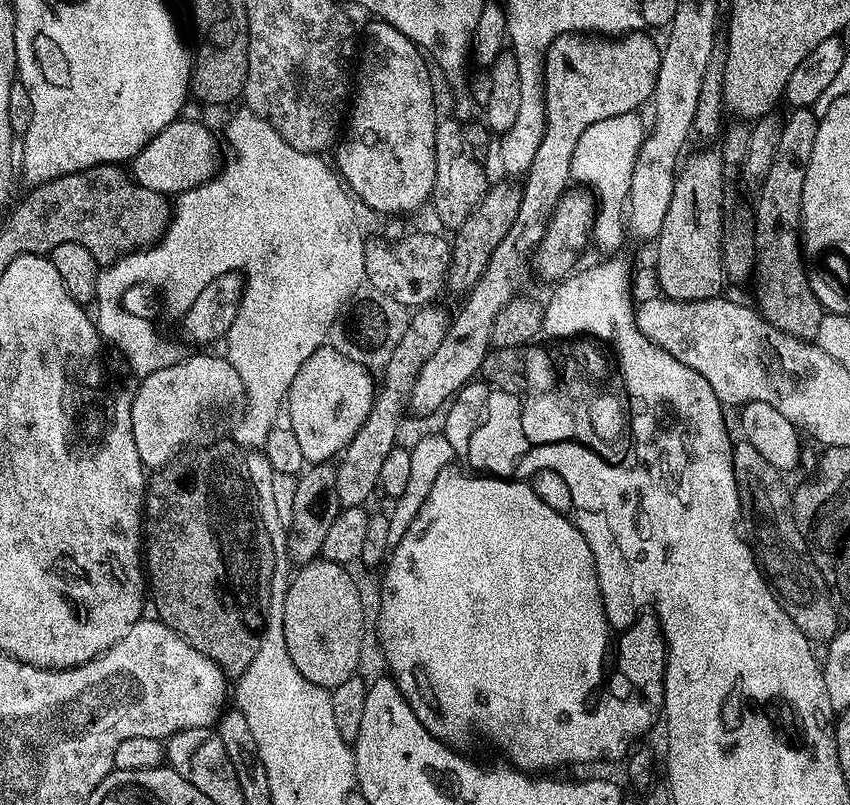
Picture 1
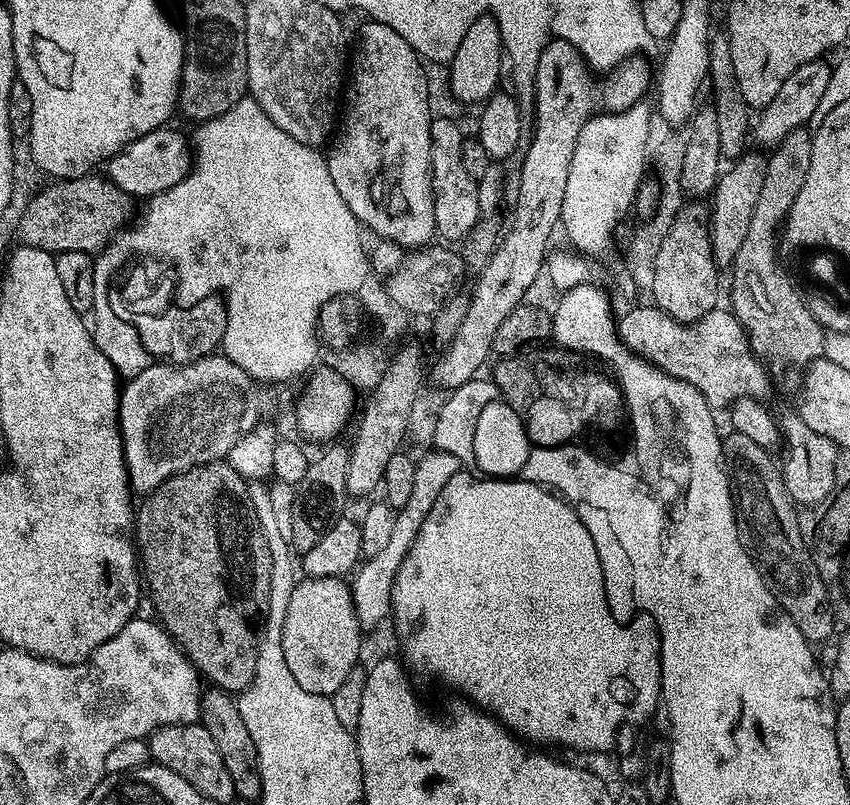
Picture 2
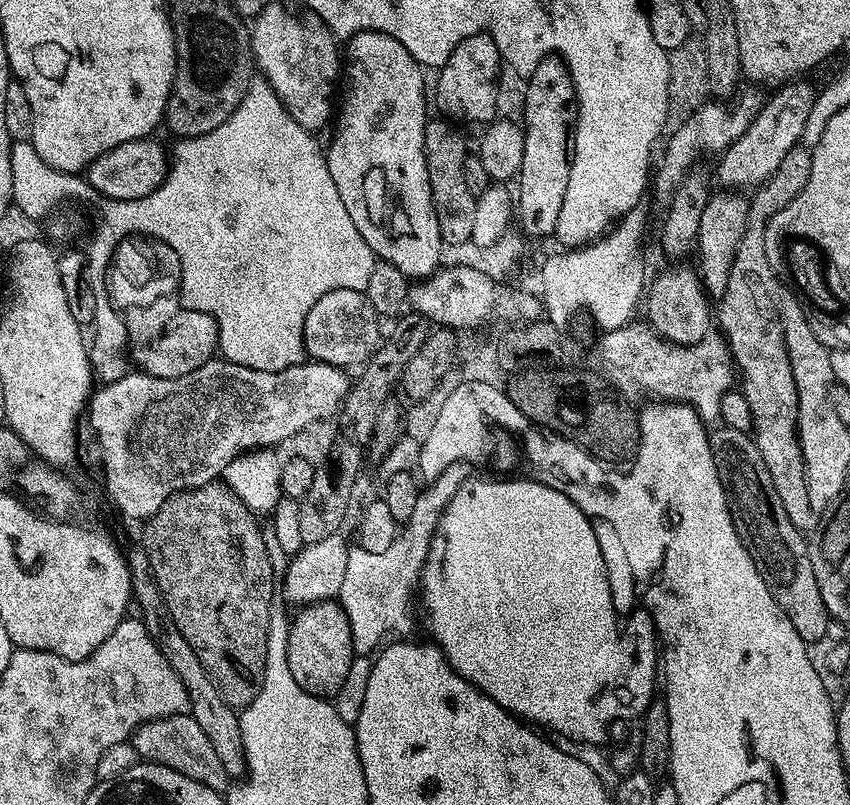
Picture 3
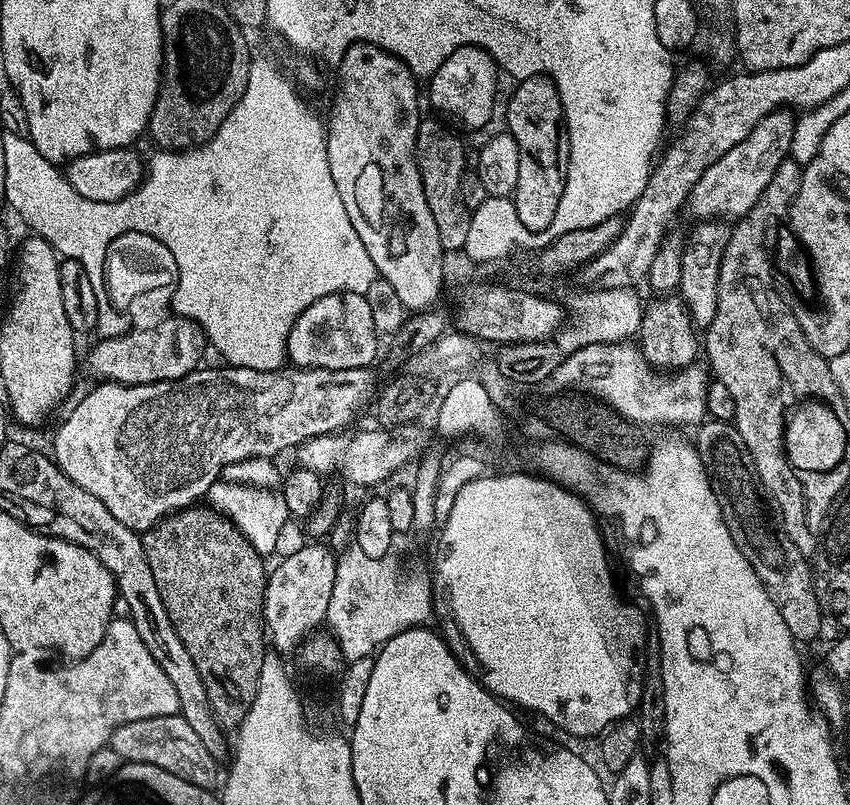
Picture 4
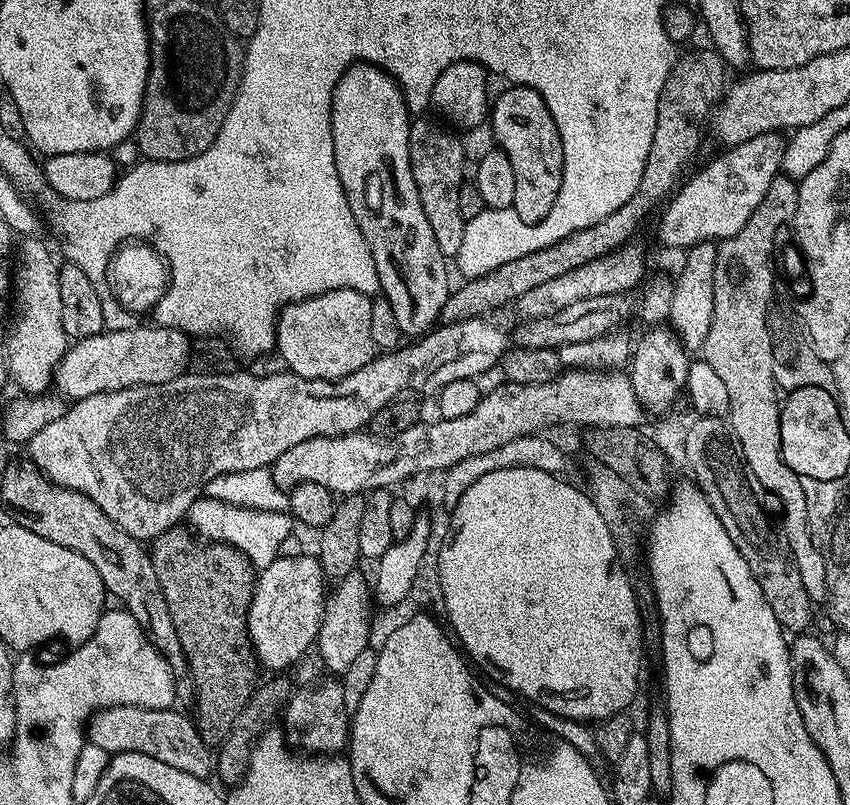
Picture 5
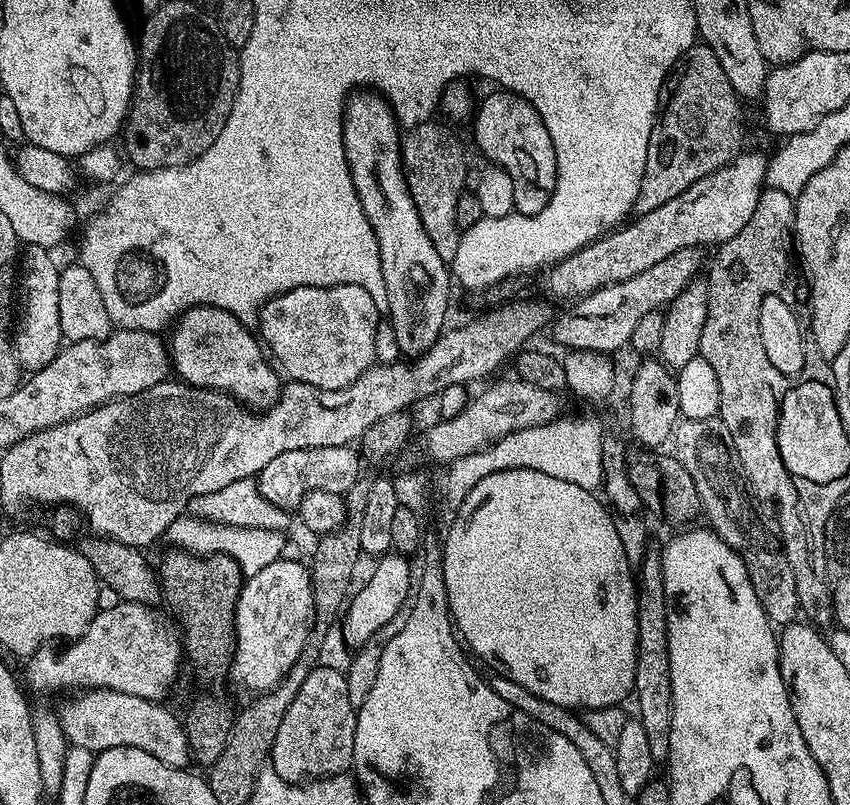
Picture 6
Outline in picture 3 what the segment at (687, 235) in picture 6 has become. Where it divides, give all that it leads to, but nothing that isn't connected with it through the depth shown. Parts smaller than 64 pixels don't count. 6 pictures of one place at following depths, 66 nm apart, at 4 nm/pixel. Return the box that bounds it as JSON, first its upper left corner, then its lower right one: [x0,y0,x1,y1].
[716,82,817,190]

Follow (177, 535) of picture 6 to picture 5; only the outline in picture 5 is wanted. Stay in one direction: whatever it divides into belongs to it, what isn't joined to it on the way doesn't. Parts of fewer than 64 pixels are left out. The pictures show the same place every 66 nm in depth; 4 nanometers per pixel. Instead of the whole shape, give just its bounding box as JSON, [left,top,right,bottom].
[186,500,294,570]

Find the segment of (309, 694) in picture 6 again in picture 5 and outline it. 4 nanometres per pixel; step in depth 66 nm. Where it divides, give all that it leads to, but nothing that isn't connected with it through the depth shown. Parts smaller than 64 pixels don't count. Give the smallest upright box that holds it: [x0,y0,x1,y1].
[282,679,350,754]

